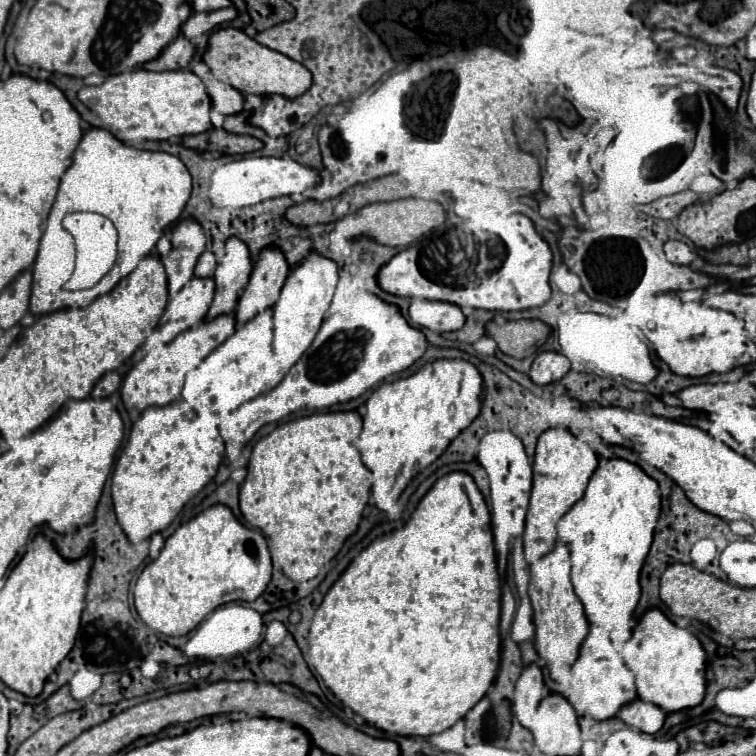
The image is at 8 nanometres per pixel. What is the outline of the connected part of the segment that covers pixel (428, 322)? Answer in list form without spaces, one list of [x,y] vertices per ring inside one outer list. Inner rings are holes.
[[[410,299],[408,317],[412,327],[416,329],[430,329],[436,333],[444,331],[458,331],[464,325],[462,311],[444,301],[424,301],[424,299]]]

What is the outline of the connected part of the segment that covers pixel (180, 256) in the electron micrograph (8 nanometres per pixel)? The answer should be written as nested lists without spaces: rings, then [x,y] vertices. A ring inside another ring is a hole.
[[[184,219],[172,231],[172,253],[164,267],[168,275],[168,291],[176,295],[192,277],[198,257],[204,253],[206,235],[194,219]]]

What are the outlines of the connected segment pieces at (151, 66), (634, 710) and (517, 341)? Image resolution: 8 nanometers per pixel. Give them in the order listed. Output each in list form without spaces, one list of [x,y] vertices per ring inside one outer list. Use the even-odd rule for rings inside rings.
[[[178,35],[170,45],[166,45],[160,55],[154,61],[148,61],[142,65],[142,69],[148,71],[174,71],[174,69],[184,69],[194,53],[194,47]]]
[[[636,699],[634,703],[624,705],[616,717],[622,719],[626,725],[640,729],[642,733],[656,733],[662,729],[666,713],[652,703],[644,703],[642,699]]]
[[[490,321],[486,325],[486,335],[498,343],[498,349],[514,359],[524,359],[536,353],[540,345],[546,343],[550,335],[550,327],[542,321],[506,321],[504,325],[496,325]]]

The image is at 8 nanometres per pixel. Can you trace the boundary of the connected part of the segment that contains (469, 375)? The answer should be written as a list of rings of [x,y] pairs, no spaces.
[[[438,359],[434,363],[424,365],[418,373],[406,379],[382,383],[378,389],[372,391],[366,401],[366,415],[362,417],[364,429],[356,441],[356,447],[362,455],[362,463],[372,473],[372,495],[380,511],[390,511],[406,489],[408,481],[418,471],[426,469],[432,461],[436,461],[446,451],[450,441],[476,419],[476,415],[480,413],[480,391],[482,375],[472,363],[462,359]]]

